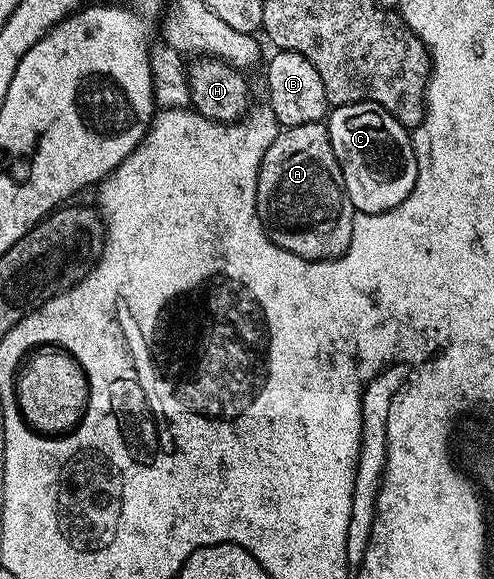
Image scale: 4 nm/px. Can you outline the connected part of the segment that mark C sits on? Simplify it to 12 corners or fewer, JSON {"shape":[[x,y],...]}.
{"shape":[[382,105],[330,108],[327,124],[356,212],[411,195],[410,130]]}

